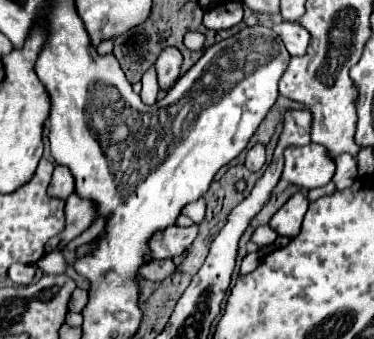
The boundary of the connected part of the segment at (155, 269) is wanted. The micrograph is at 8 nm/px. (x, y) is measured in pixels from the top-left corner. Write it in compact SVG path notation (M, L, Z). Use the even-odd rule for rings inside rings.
M166 258L166 260L152 260L150 264L146 264L146 266L142 266L142 278L148 278L148 280L158 280L158 282L162 282L164 278L168 278L172 272L176 270L176 264L170 260L170 258Z

